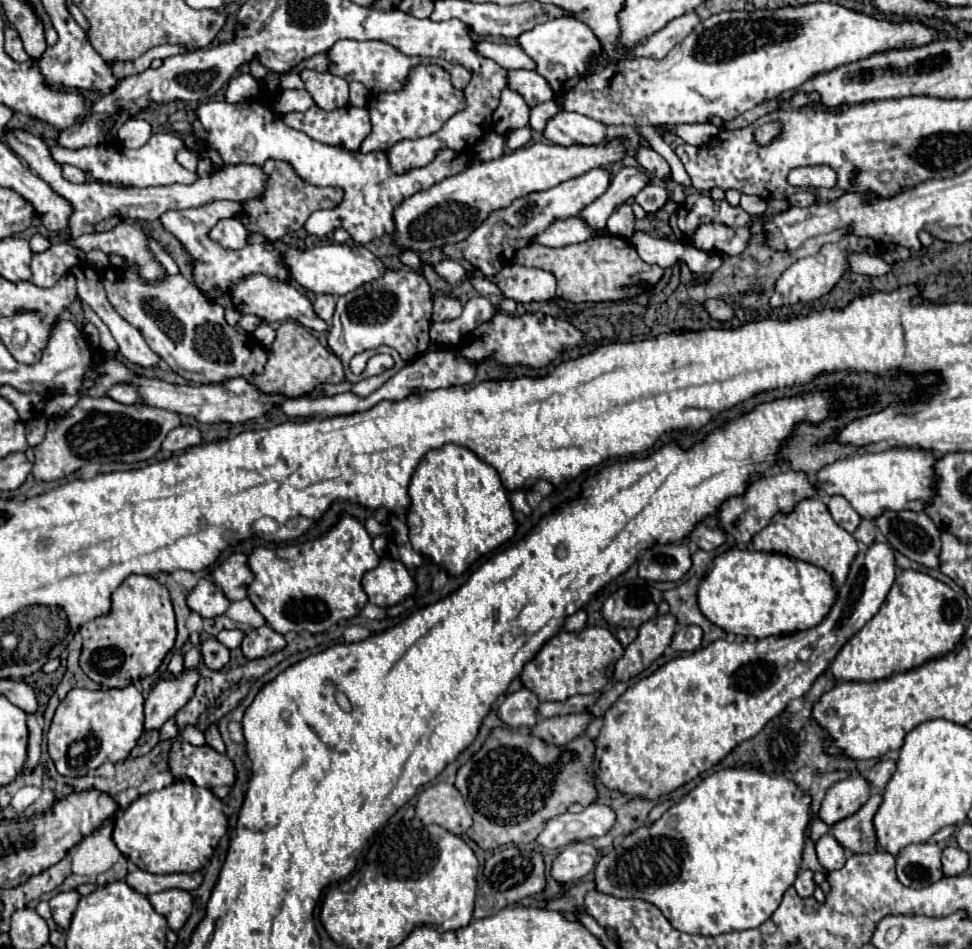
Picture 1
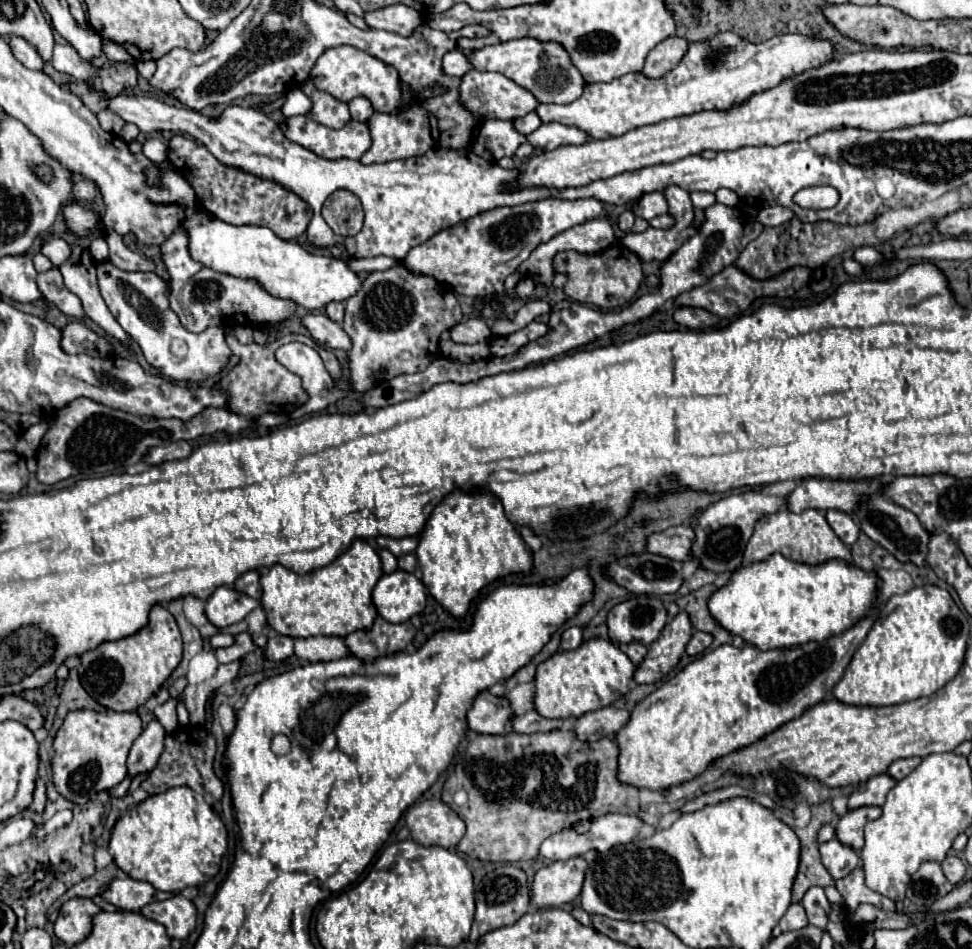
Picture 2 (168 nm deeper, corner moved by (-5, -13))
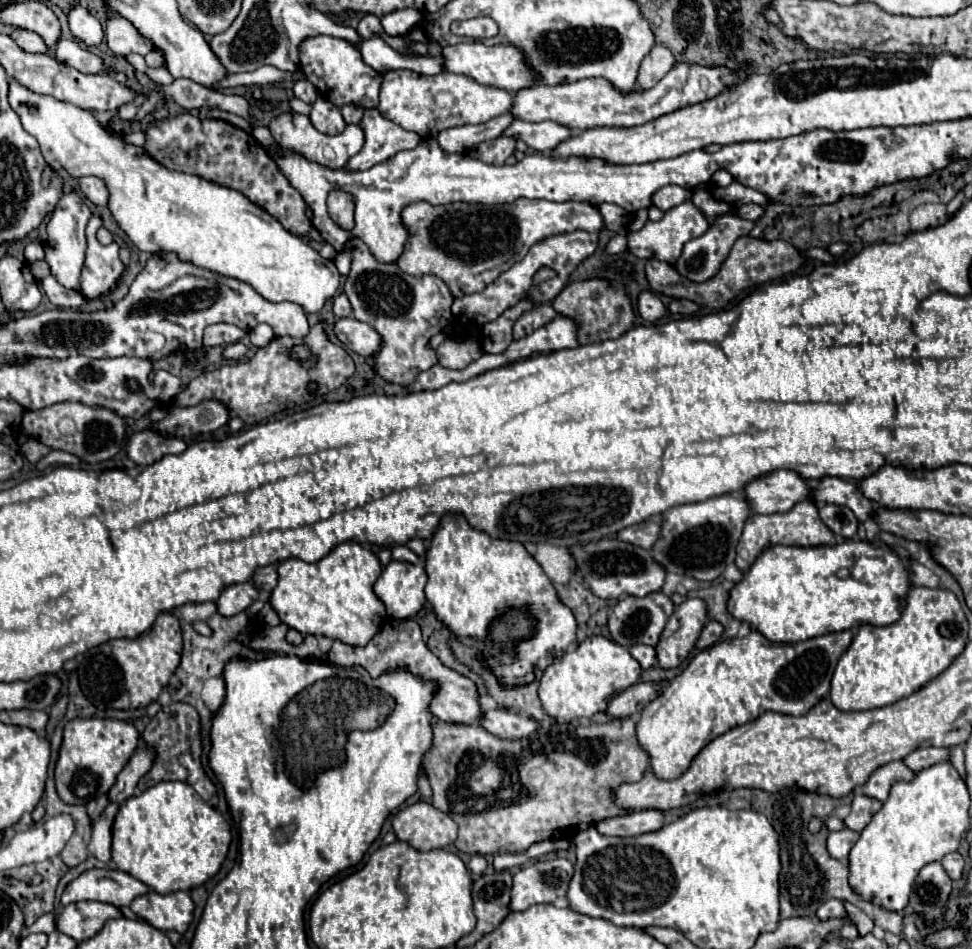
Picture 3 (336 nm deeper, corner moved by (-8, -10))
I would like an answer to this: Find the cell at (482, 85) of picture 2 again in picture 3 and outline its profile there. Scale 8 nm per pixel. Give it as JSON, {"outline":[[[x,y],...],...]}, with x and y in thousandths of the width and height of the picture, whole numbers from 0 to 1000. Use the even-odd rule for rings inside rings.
{"outline":[[[403,74],[393,80],[389,118],[412,131],[416,137],[428,139],[432,145],[449,145],[455,137],[477,133],[477,131],[498,131],[514,120],[521,120],[527,110],[527,99],[516,97],[514,93],[500,93],[488,89],[481,80],[453,76],[449,80],[434,80],[422,74]],[[453,97],[459,101],[451,107]]]}

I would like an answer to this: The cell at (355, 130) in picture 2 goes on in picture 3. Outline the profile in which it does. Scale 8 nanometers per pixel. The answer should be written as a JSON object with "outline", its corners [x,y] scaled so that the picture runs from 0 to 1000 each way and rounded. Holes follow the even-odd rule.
{"outline":[[[294,118],[294,120],[288,120],[286,124],[282,124],[278,129],[278,139],[282,143],[282,148],[292,156],[292,158],[298,158],[298,160],[305,160],[309,164],[313,164],[315,169],[319,171],[325,171],[329,175],[335,175],[335,177],[354,177],[356,171],[370,160],[372,152],[374,152],[374,139],[370,133],[366,131],[358,131],[356,137],[352,141],[346,141],[346,143],[337,143],[337,141],[331,141],[327,139],[321,131],[319,131],[319,124],[313,122],[313,120],[305,120],[305,118]]]}

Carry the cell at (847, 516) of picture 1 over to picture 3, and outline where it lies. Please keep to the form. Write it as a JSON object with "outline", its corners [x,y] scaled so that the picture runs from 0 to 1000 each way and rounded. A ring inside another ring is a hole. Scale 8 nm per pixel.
{"outline":[[[848,531],[842,535],[846,550],[862,565],[862,567],[877,567],[883,558],[883,546],[872,535],[862,535],[858,531]]]}

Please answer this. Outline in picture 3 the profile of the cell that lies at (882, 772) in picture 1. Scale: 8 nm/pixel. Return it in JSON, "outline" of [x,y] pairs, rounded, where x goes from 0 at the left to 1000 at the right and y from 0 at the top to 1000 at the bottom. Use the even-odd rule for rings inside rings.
{"outline":[[[942,788],[936,797],[930,799],[930,803],[936,811],[947,813],[965,803],[977,803],[977,790],[975,788]]]}

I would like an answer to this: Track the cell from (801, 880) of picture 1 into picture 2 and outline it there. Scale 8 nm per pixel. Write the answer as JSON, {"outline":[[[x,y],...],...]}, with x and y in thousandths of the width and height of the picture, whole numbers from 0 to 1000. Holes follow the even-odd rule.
{"outline":[[[834,935],[828,945],[824,947],[824,954],[830,960],[830,966],[834,970],[834,975],[847,979],[851,975],[851,964],[853,964],[853,949],[847,941],[845,935]]]}

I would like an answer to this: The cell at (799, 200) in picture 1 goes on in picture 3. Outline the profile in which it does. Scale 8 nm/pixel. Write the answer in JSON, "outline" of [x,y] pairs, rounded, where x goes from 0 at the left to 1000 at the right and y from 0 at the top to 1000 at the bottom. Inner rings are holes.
{"outline":[[[765,215],[765,217],[761,217],[759,221],[757,221],[757,226],[761,228],[761,230],[767,230],[767,232],[780,232],[780,228],[784,228],[784,223],[786,223],[786,219],[784,217],[780,217],[780,215]]]}

